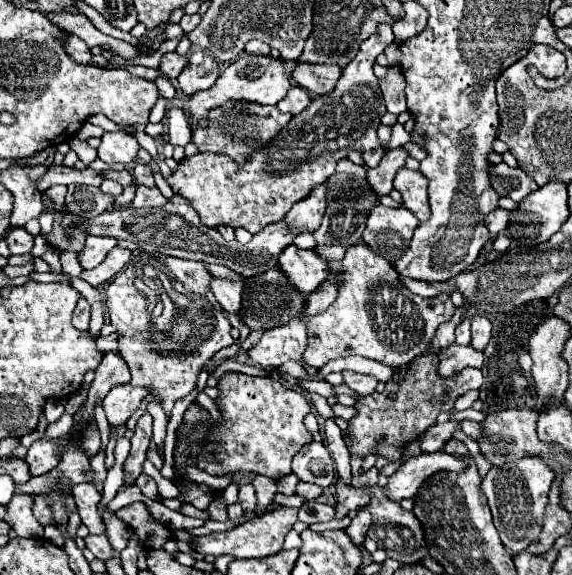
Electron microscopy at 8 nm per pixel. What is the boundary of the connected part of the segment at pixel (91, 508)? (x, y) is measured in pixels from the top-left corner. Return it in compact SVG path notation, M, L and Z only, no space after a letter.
M77 484L73 486L73 496L79 508L81 522L89 528L91 534L105 534L105 522L97 512L97 504L101 500L101 494L89 486L89 484Z

